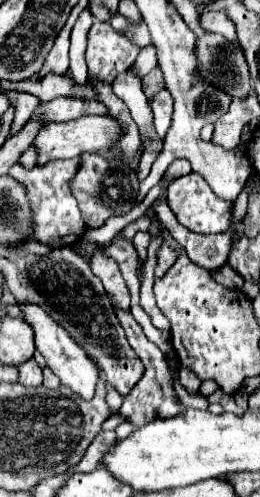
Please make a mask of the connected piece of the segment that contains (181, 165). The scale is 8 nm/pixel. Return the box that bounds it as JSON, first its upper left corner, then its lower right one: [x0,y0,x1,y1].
[164,159,191,179]

